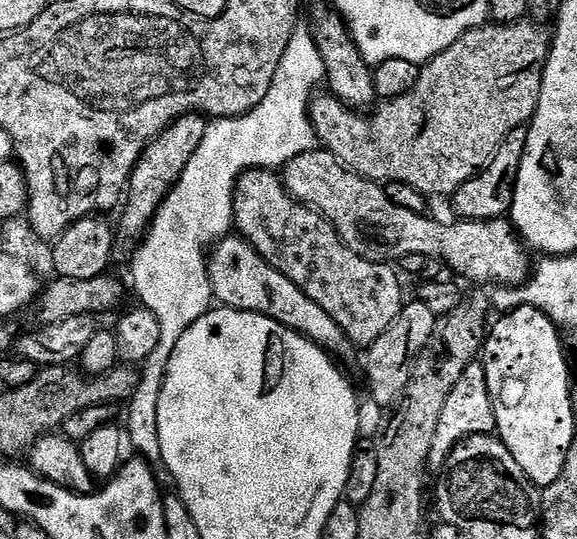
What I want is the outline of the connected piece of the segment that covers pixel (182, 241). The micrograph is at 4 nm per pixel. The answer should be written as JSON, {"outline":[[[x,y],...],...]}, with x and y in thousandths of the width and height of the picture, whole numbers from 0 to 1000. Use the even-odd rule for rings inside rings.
{"outline":[[[527,52],[515,54],[503,82],[496,82],[496,98],[489,102],[489,119],[482,119],[482,134],[475,134],[475,156],[468,156],[461,186],[454,186],[447,200],[440,200],[418,219],[378,219],[362,228],[357,252],[350,252],[350,267],[343,267],[343,282],[329,289],[329,304],[322,304],[315,327],[284,367],[284,377],[274,386],[269,404],[263,406],[263,417],[253,429],[253,440],[241,451],[244,456],[229,479],[229,531],[243,551],[241,566],[267,579],[267,586],[274,586],[274,601],[281,601],[281,631],[274,631],[274,646],[267,646],[263,659],[246,673],[246,685],[241,688],[243,711],[218,748],[220,818],[227,833],[231,827],[236,833],[231,837],[260,861],[281,859],[281,824],[274,816],[274,735],[281,735],[284,685],[291,681],[291,670],[315,616],[322,616],[329,601],[336,601],[371,568],[367,529],[360,518],[357,466],[383,442],[393,442],[404,432],[402,356],[409,336],[426,315],[489,312],[510,289],[532,278],[549,276],[551,258],[537,217],[537,191],[544,180],[541,165],[553,152],[556,158],[563,145],[562,113],[539,61]]]}

